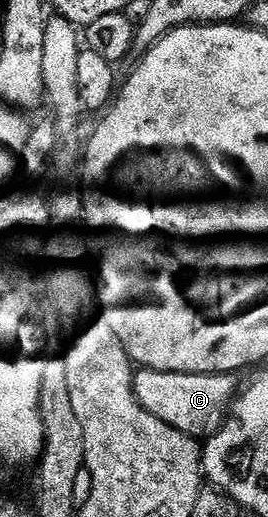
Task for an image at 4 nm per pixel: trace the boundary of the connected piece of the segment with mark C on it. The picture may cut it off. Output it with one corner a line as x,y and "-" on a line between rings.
138,368
133,375
133,394
138,403
175,431
205,439
221,428
239,392
238,378
231,373
168,373

